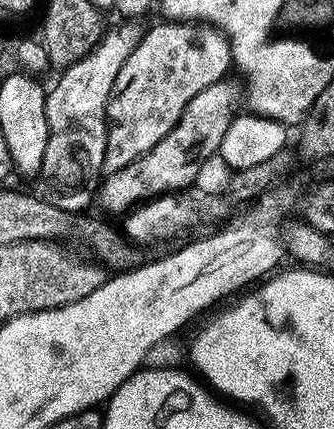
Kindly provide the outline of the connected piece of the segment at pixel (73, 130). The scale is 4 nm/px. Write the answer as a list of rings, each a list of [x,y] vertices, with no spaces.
[[[121,22],[118,23],[118,28],[110,27],[106,31],[105,35],[101,37],[101,41],[88,52],[79,62],[75,62],[70,68],[64,69],[60,73],[61,76],[54,82],[53,88],[48,89],[45,101],[47,102],[47,122],[49,126],[49,138],[47,142],[48,154],[45,156],[45,166],[43,169],[44,175],[49,175],[49,192],[54,204],[58,204],[59,207],[64,208],[66,212],[75,212],[78,214],[84,213],[89,210],[92,204],[98,203],[101,186],[107,175],[107,169],[105,167],[105,159],[107,158],[107,138],[109,137],[109,99],[113,96],[113,87],[115,86],[115,78],[119,78],[119,70],[123,70],[123,62],[127,62],[127,58],[131,58],[131,50],[135,50],[135,46],[143,35],[142,29],[137,29],[138,25],[133,22]]]

